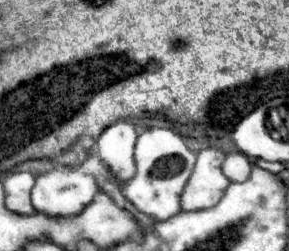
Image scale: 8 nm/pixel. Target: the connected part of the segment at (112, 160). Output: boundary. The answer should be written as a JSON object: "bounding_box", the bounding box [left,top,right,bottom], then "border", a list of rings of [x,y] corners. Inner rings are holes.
{"bounding_box":[94,120,136,180],"border":[[[118,120],[104,128],[94,144],[94,152],[102,158],[102,162],[110,168],[112,176],[128,180],[134,176],[134,144],[136,130],[132,122]]]}

